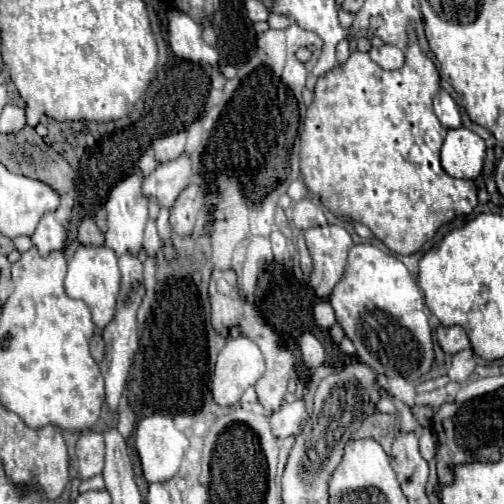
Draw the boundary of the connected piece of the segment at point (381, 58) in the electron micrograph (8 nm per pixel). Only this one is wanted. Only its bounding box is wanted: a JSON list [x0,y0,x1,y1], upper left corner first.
[369,45,405,69]

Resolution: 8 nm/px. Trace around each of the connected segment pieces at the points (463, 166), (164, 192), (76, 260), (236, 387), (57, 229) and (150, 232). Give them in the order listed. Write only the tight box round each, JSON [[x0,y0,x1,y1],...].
[[441,129,485,179],[141,157,191,207],[65,245,121,329],[213,333,265,405],[31,213,67,257],[145,219,161,257]]

